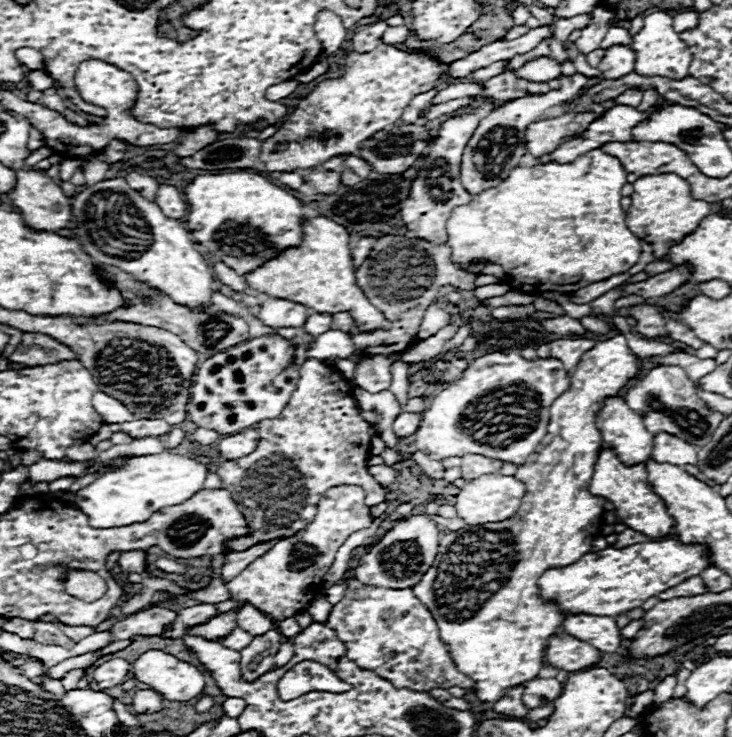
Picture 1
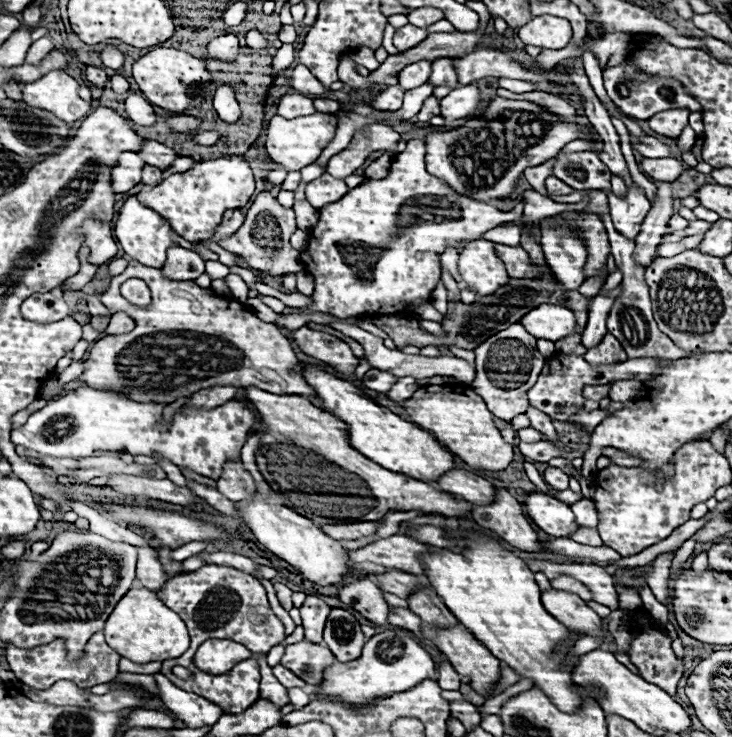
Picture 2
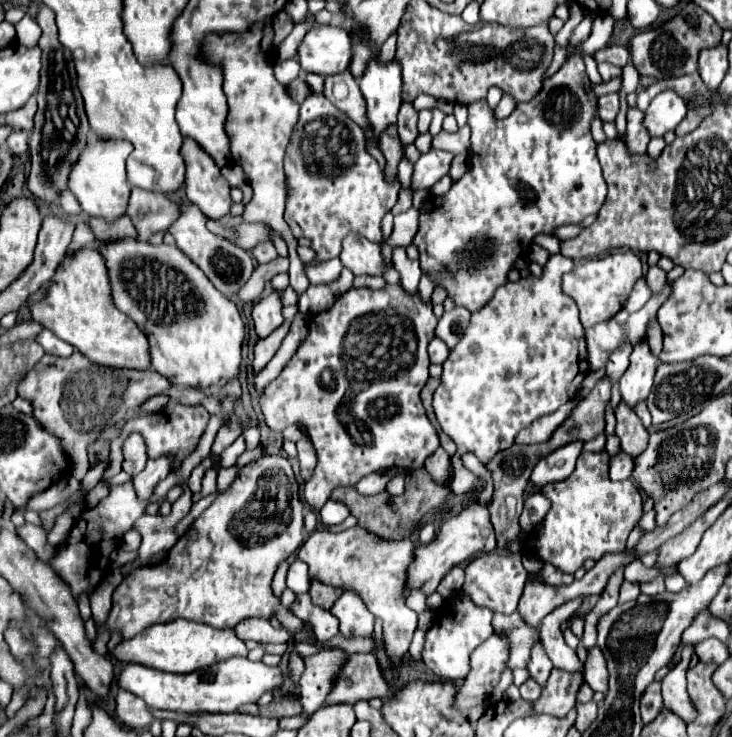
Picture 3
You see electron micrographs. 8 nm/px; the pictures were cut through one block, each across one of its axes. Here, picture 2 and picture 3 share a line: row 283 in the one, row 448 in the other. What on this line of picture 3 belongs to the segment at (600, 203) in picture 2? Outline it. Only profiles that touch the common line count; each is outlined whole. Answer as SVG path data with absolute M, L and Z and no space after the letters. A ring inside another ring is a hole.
M624 402L616 408L616 436L620 438L622 450L634 458L646 450L648 432L634 410Z

